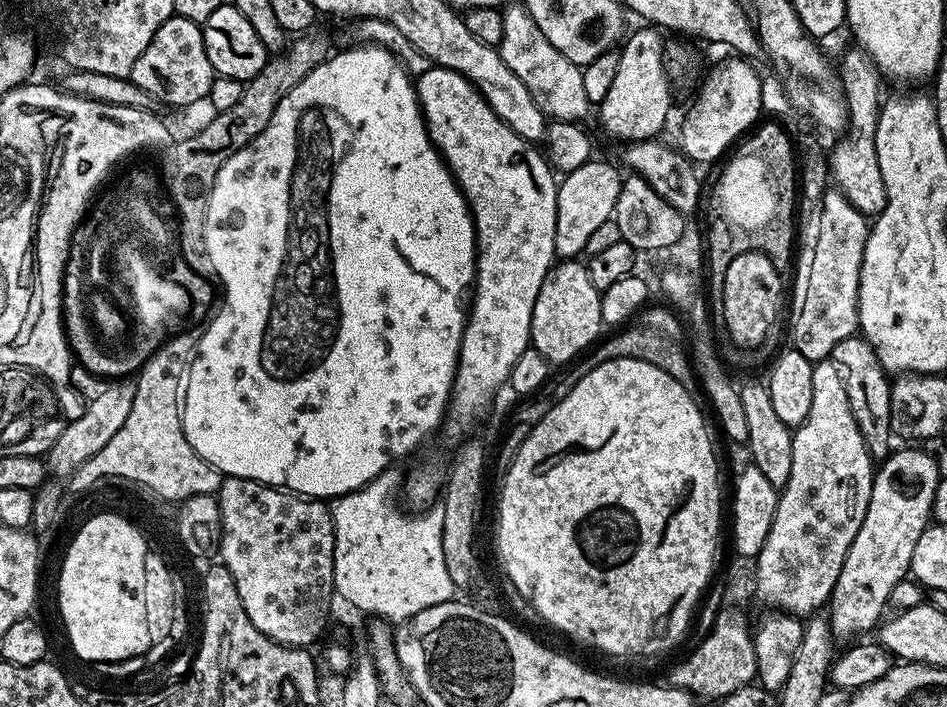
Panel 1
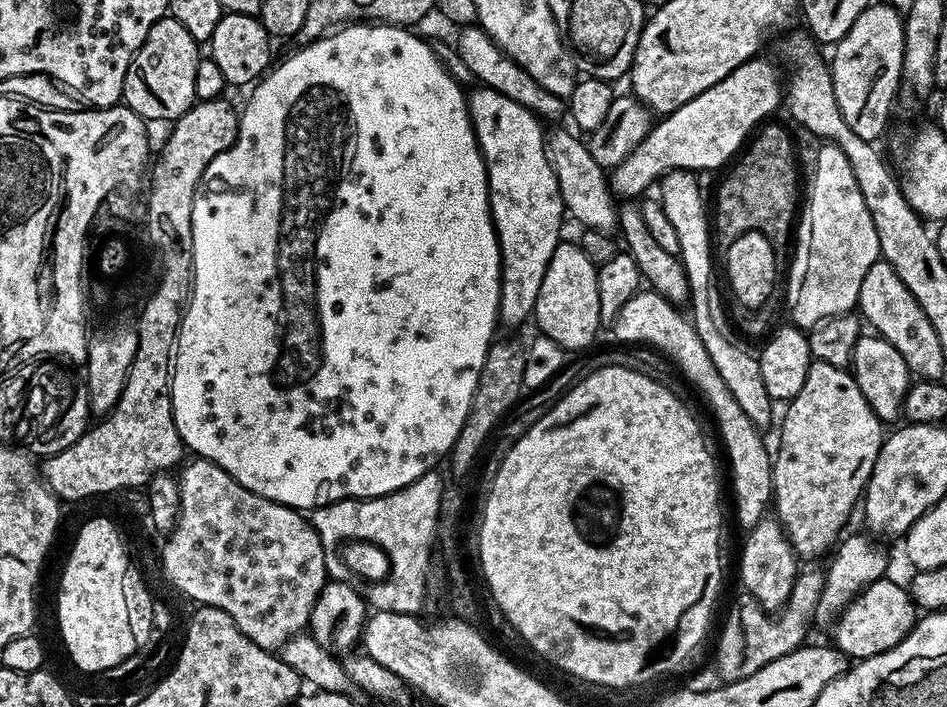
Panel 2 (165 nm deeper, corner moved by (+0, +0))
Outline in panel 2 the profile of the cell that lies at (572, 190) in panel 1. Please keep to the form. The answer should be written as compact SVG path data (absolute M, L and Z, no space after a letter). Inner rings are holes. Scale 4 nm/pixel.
M760 59L747 60L726 74L722 82L710 86L710 90L702 90L702 94L678 106L678 110L657 119L640 145L622 163L611 169L611 191L617 197L624 196L620 198L640 198L651 184L653 187L667 172L683 170L700 174L703 168L723 169L745 147L754 129L763 125L779 104L781 107L781 73L780 76L776 73L770 61Z

